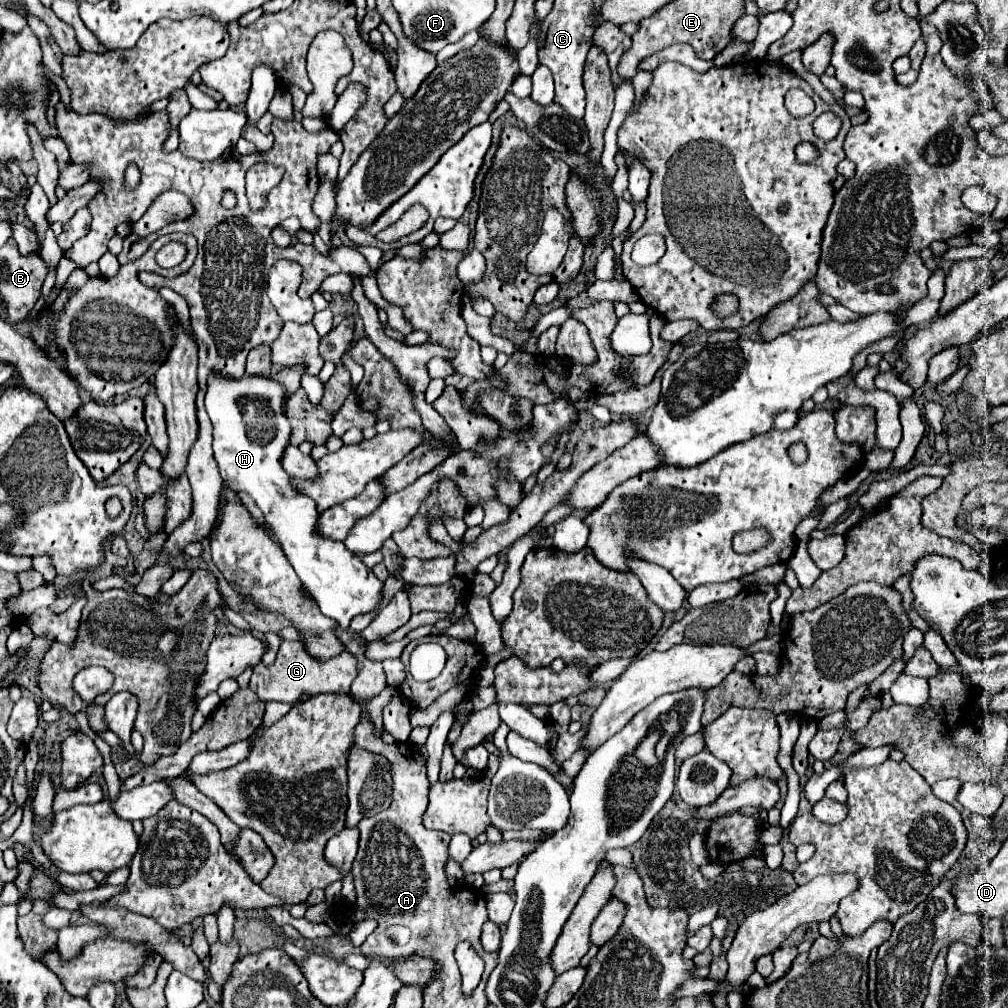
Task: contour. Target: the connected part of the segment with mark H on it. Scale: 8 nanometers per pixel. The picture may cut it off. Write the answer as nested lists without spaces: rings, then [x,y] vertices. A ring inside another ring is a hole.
[[[212,377],[212,381],[208,381],[206,411],[214,425],[214,457],[224,485],[254,497],[264,513],[266,527],[280,539],[286,559],[312,593],[320,611],[338,621],[342,629],[346,629],[356,615],[376,611],[384,595],[384,583],[360,557],[348,553],[342,541],[328,541],[314,531],[318,519],[314,501],[296,493],[288,473],[282,469],[280,461],[290,439],[290,425],[284,413],[284,387],[266,377],[244,377],[244,381],[220,381],[220,377]],[[246,403],[252,403],[258,411],[258,433],[256,429],[250,431],[242,427],[242,407]]]

